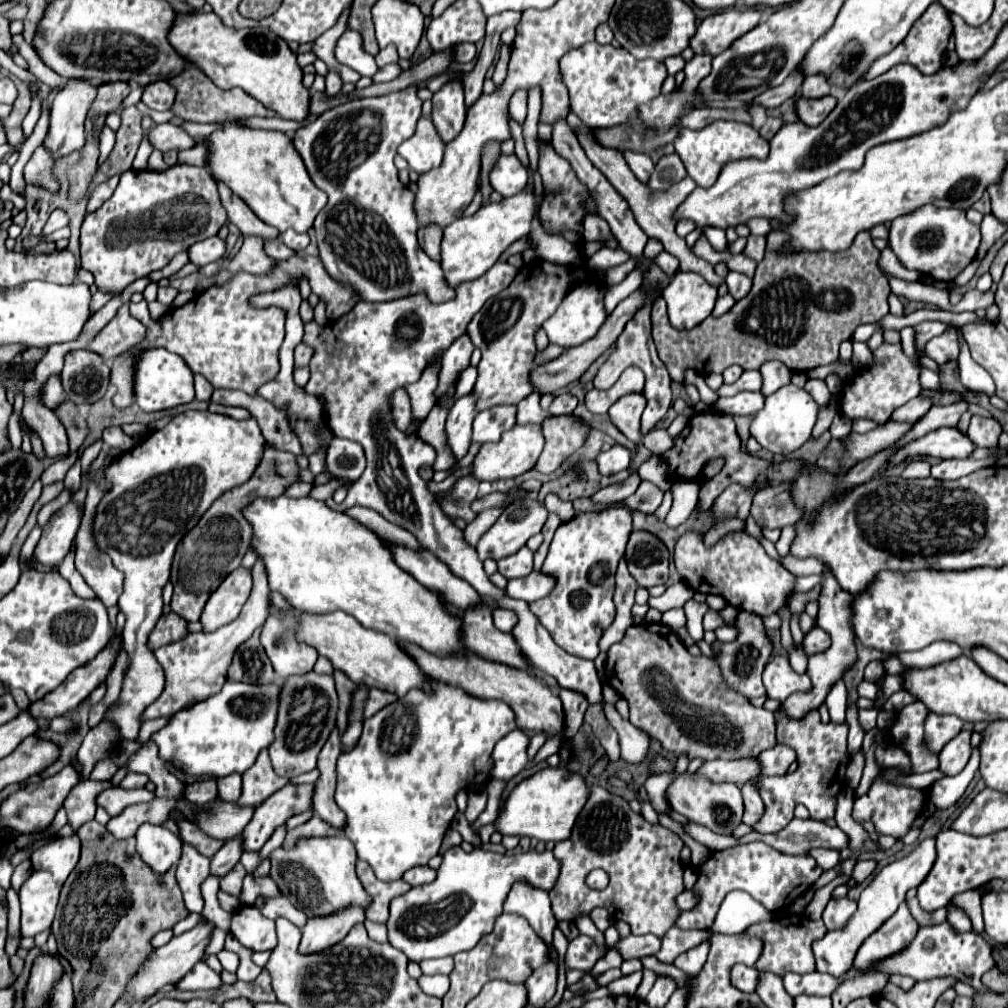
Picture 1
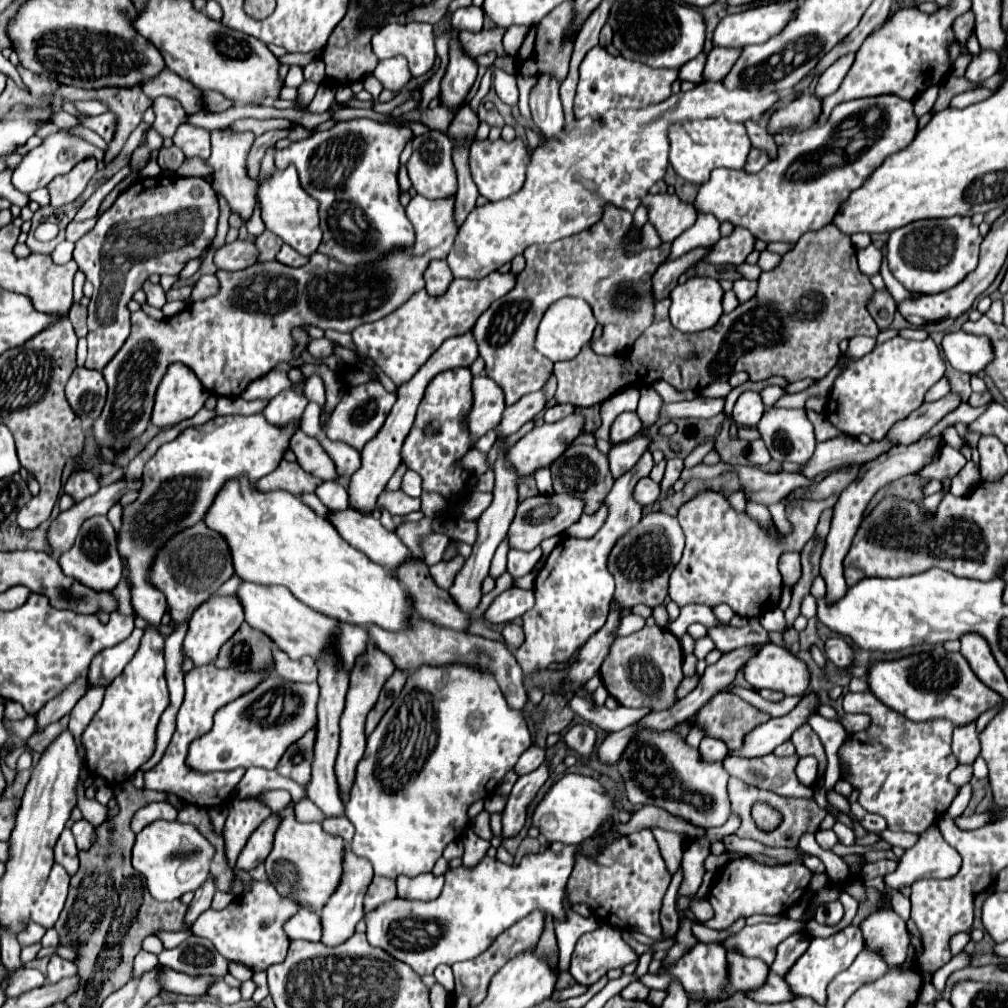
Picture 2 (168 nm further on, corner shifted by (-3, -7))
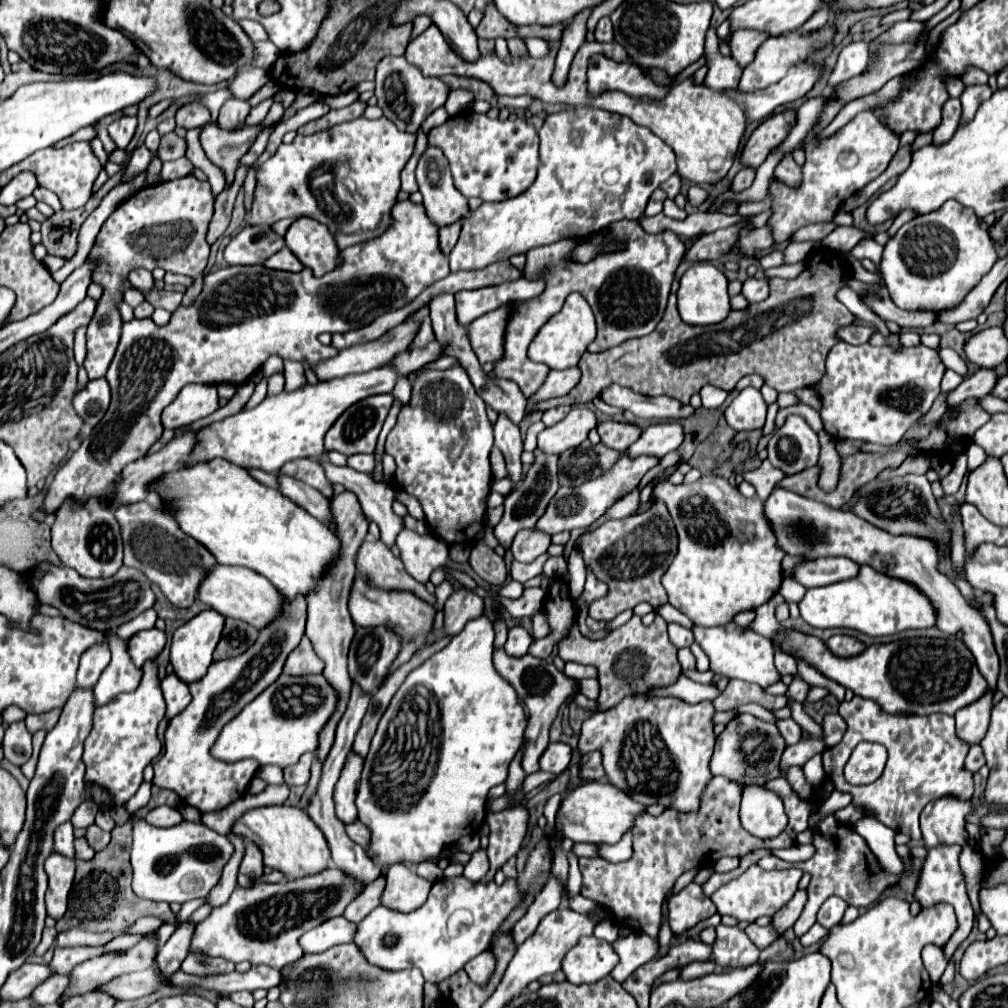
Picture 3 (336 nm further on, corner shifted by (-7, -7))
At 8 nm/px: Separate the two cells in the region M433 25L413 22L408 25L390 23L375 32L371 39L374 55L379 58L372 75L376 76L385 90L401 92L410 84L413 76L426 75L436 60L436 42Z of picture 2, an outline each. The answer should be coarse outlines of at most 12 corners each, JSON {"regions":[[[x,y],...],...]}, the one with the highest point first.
{"regions":[[[390,23],[371,39],[379,61],[403,57],[413,76],[436,60],[433,25]],[[403,57],[378,61],[372,75],[401,92],[413,78]]]}

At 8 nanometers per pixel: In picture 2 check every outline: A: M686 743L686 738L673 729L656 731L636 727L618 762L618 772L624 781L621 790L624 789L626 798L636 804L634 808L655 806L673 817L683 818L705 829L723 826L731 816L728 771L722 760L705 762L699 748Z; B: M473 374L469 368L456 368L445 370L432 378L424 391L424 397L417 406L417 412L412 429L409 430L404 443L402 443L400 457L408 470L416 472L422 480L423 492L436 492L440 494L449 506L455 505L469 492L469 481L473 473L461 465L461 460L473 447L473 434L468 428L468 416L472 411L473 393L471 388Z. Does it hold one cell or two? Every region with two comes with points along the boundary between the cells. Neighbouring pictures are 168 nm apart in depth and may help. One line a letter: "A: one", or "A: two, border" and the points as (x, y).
A: one
B: one

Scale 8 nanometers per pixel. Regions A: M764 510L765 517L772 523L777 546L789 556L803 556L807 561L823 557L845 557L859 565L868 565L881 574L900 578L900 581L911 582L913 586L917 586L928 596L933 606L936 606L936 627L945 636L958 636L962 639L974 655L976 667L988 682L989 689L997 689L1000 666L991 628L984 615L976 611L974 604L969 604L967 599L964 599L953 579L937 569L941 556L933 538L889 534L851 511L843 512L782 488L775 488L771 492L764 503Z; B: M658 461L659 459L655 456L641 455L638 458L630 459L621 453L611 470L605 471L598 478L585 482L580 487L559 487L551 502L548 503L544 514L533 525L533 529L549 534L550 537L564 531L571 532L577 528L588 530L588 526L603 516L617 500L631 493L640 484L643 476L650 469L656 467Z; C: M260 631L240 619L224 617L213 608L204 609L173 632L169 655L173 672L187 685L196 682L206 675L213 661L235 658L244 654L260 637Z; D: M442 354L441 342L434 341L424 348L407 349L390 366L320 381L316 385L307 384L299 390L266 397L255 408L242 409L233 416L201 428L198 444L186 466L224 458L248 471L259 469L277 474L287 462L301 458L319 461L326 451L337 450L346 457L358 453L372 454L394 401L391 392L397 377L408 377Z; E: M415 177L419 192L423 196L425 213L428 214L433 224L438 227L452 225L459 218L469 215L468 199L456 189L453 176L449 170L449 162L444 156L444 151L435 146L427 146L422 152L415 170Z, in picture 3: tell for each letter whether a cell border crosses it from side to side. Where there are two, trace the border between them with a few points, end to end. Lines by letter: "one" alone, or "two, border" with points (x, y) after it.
A: one
B: one
C: two, border (225, 617), (220, 639), (213, 651), (213, 660)
D: two, border (390, 393), (376, 393), (352, 403), (327, 430), (323, 439), (325, 451)
E: one

